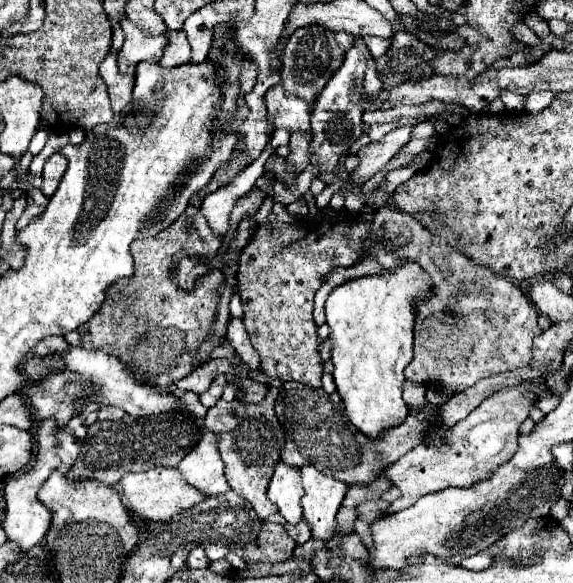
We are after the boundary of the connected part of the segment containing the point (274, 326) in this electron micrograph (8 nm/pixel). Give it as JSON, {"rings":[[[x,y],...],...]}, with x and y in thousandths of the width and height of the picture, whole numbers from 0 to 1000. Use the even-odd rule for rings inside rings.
{"rings":[[[606,360],[588,364],[588,374],[553,377],[543,370],[518,370],[515,381],[490,381],[480,364],[469,367],[469,381],[449,391],[442,415],[421,436],[421,456],[414,463],[414,501],[428,532],[428,559],[435,566],[442,597],[455,611],[455,635],[473,648],[494,648],[497,655],[518,652],[536,662],[557,666],[564,642],[564,617],[550,617],[550,597],[557,590],[555,559],[546,547],[546,518],[550,501],[560,494],[564,480],[574,473],[581,460],[613,460],[637,432],[647,429],[661,412],[627,408],[627,401],[644,398],[647,377],[637,377],[630,364],[613,367]]]}

